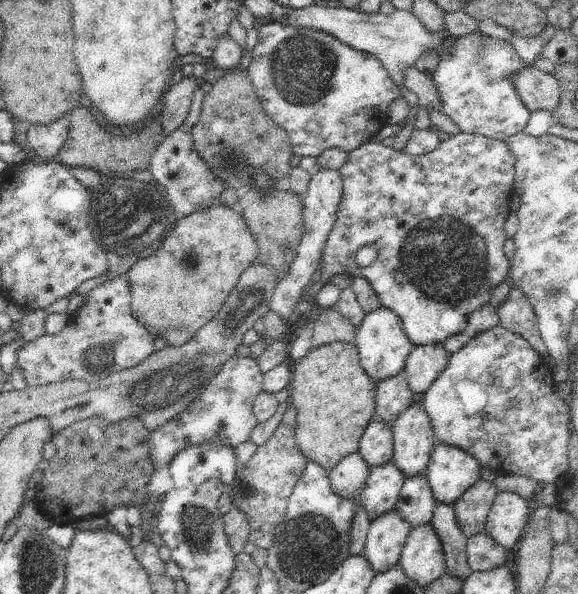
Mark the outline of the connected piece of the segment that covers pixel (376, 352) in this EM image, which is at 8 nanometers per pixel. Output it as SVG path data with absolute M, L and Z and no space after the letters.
M386 307L368 313L357 330L357 348L362 368L373 381L379 382L394 378L405 370L407 358L415 347L406 336L399 316Z

